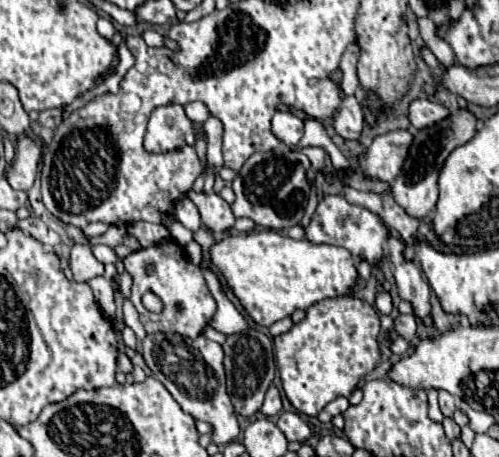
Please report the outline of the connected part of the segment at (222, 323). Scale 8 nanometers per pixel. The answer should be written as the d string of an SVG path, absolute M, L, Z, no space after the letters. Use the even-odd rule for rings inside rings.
M205 269L205 279L207 279L207 285L209 285L215 301L217 301L217 311L215 311L215 315L213 315L211 325L215 325L223 335L233 335L233 333L245 331L245 329L247 329L245 319L243 319L243 315L235 309L235 305L223 295L217 275L215 275L211 269Z

